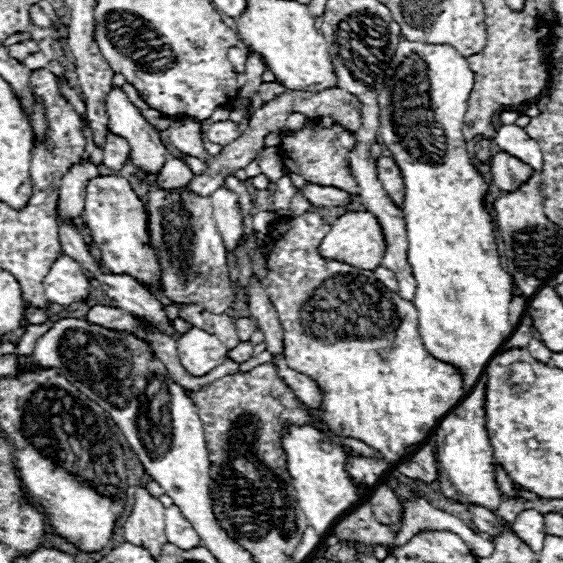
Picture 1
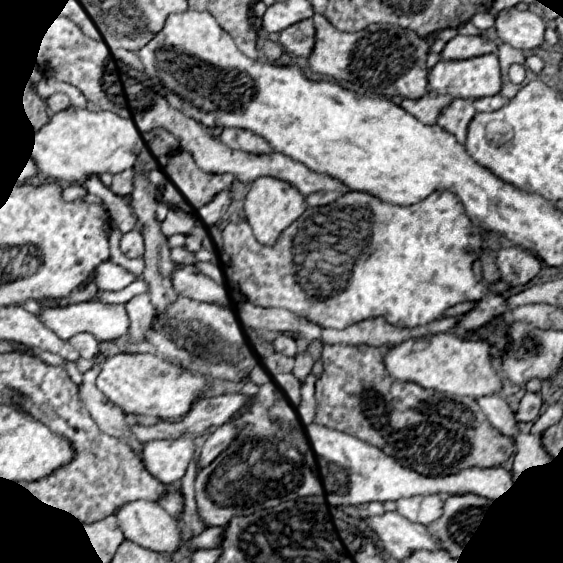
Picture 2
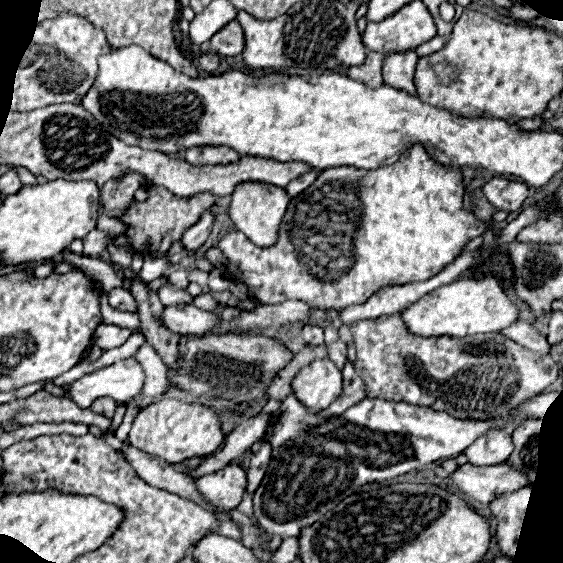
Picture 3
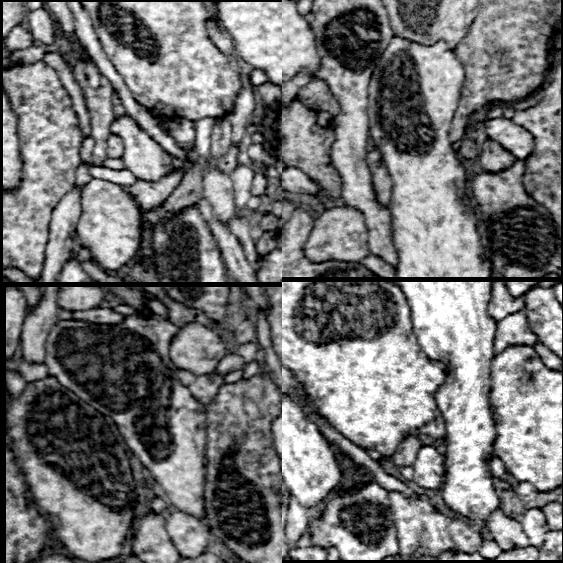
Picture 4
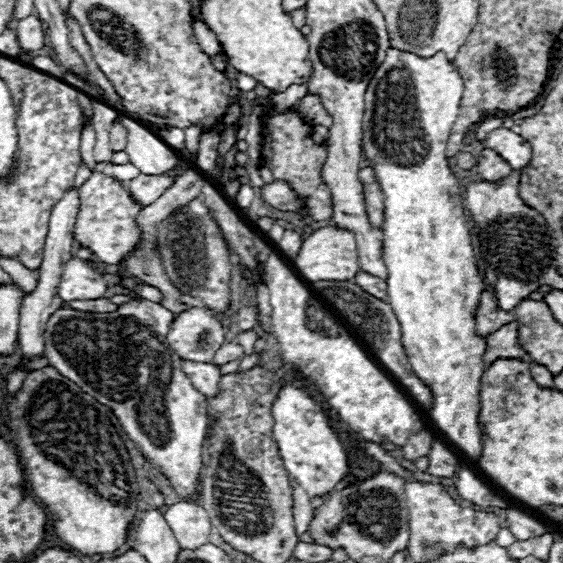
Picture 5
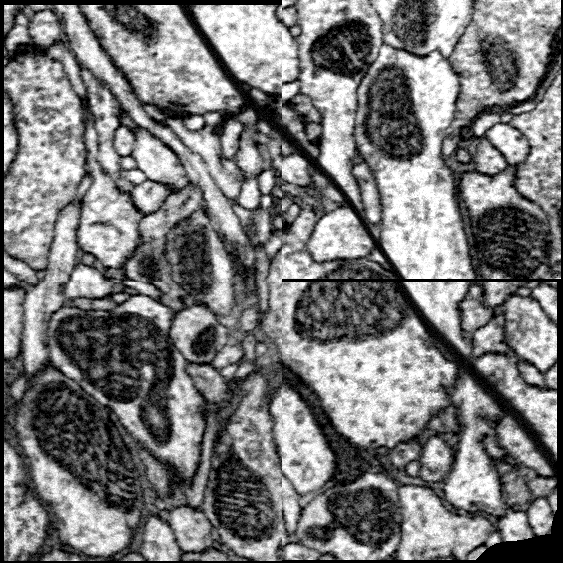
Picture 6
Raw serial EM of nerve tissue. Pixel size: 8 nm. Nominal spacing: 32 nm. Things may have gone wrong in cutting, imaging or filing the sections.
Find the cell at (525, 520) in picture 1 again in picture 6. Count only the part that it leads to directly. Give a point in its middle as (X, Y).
(540, 515)

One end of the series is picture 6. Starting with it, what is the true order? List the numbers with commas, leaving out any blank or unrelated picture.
6, 5, 4, 3, 2, 1

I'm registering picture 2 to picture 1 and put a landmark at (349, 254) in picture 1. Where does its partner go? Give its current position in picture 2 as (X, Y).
(281, 216)

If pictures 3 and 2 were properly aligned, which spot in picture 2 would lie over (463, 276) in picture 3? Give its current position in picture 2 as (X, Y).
(451, 333)

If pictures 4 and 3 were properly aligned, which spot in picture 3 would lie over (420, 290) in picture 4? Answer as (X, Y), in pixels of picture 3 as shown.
(332, 151)

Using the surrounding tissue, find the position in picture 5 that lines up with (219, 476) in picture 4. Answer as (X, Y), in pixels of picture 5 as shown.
(220, 464)

